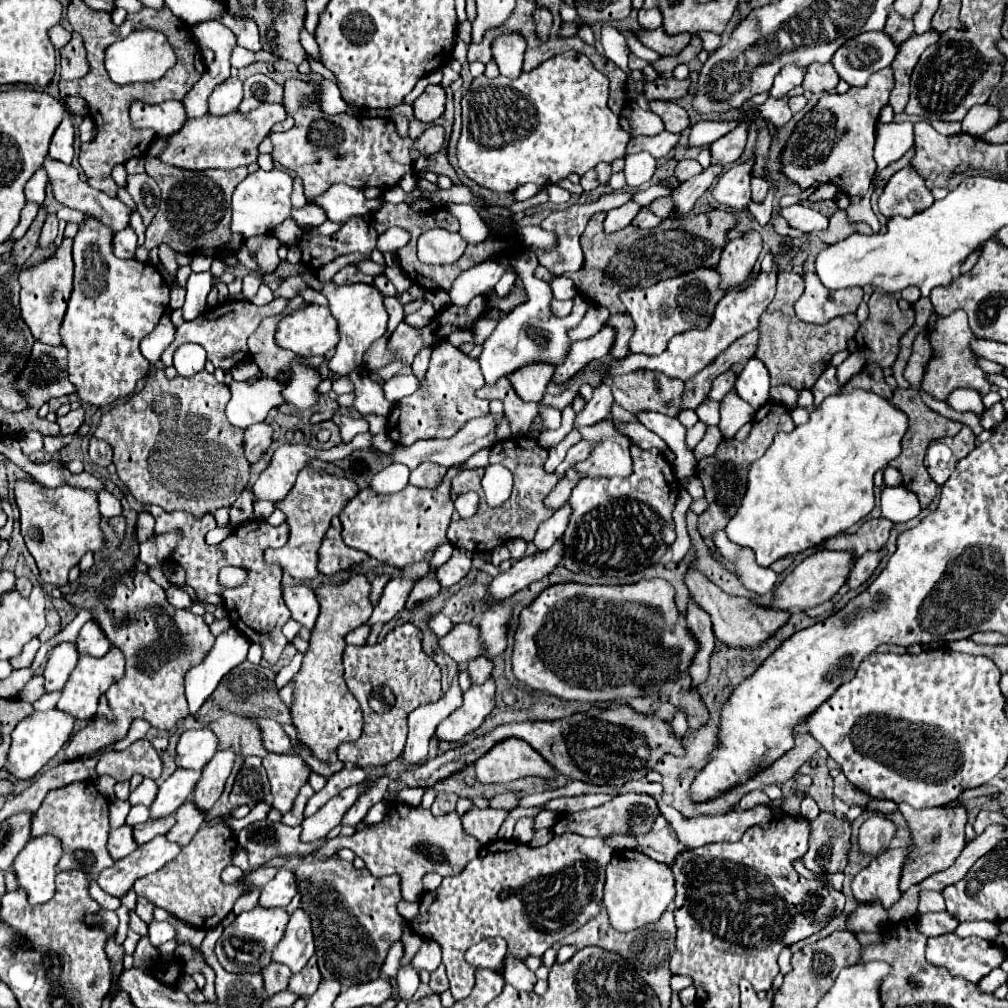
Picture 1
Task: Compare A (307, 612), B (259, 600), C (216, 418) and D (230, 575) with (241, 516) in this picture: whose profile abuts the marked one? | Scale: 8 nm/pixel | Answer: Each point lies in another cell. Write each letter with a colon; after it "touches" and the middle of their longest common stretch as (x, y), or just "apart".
A: apart
B: touches (244, 522)
C: touches (236, 499)
D: apart

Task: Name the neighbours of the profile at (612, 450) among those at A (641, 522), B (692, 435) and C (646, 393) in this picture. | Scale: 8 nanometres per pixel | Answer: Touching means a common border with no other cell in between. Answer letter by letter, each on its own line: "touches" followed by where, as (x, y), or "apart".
A: touches (617, 475)
B: apart
C: apart

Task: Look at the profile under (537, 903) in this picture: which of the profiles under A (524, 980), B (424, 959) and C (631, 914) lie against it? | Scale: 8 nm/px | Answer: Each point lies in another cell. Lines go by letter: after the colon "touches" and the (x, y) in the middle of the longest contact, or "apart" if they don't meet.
A: touches (516, 958)
B: touches (437, 945)
C: touches (604, 879)

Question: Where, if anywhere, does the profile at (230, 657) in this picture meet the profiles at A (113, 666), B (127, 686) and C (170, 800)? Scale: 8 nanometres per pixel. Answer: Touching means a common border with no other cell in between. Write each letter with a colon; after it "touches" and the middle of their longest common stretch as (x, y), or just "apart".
A: apart
B: touches (189, 669)
C: apart

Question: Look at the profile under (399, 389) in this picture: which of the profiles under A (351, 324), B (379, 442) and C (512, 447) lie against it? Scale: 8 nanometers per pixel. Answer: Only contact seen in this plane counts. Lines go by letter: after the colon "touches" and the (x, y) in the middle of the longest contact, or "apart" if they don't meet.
A: apart
B: apart
C: apart

